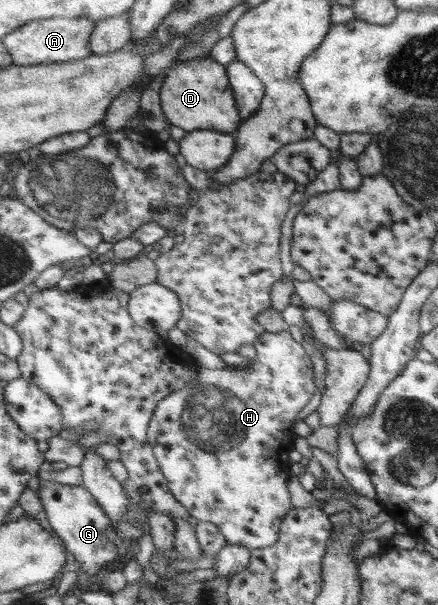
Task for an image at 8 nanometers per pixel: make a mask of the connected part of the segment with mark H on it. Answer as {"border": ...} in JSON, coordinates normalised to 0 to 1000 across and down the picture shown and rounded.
{"border":[[[653,537],[653,547],[646,547],[644,550],[621,550],[621,549],[607,549],[605,554],[596,555],[594,562],[587,562],[584,567],[580,567],[582,577],[587,580],[584,590],[580,597],[575,597],[568,612],[562,615],[550,613],[548,610],[532,608],[530,613],[518,613],[516,610],[498,612],[498,610],[457,610],[459,617],[454,618],[454,626],[443,633],[432,636],[429,641],[425,641],[420,646],[400,648],[393,650],[388,655],[379,656],[377,661],[363,666],[361,674],[354,678],[354,683],[349,684],[349,693],[345,694],[345,699],[340,701],[340,731],[345,736],[349,736],[349,745],[363,762],[363,767],[368,769],[368,777],[377,782],[379,792],[386,795],[388,810],[393,810],[395,818],[411,828],[432,845],[438,851],[438,861],[479,861],[493,864],[493,868],[502,873],[502,878],[511,883],[511,888],[516,888],[516,894],[521,894],[521,899],[525,901],[548,901],[548,904],[562,904],[566,911],[578,909],[598,909],[598,907],[616,907],[619,902],[632,898],[644,863],[648,863],[648,856],[653,856],[653,851],[669,841],[667,838],[667,828],[662,828],[662,812],[658,812],[658,792],[662,792],[662,770],[664,764],[658,760],[658,755],[662,755],[662,745],[671,745],[671,729],[667,729],[667,717],[674,717],[674,702],[676,702],[676,689],[680,689],[680,683],[708,666],[708,660],[712,660],[712,653],[717,653],[717,648],[724,645],[724,635],[719,633],[719,615],[715,610],[715,597],[705,585],[699,580],[699,575],[671,557],[667,557],[667,550],[658,545],[658,540]]]}

